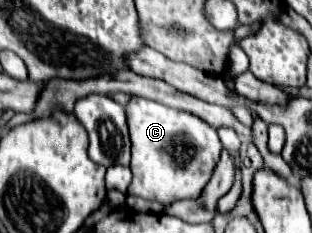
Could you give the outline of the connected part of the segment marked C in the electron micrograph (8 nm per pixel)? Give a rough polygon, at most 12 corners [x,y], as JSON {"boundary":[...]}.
{"boundary":[[129,101],[129,193],[197,197],[223,151],[191,113]]}

